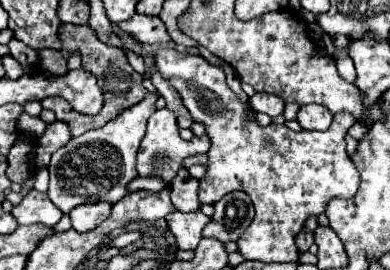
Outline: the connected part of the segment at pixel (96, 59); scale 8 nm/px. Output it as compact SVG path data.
M61 24L59 34L61 34L61 44L63 44L61 50L37 50L39 60L41 60L41 62L37 64L37 72L41 72L41 74L51 74L51 76L53 76L53 74L55 74L55 76L63 76L63 74L67 72L67 58L71 58L71 54L73 54L75 48L77 48L77 50L81 52L83 70L85 70L85 72L91 72L91 74L97 78L99 88L101 88L103 98L105 98L103 108L101 108L99 114L95 114L95 116L83 116L83 114L75 112L75 110L69 106L69 102L67 102L65 98L59 98L59 96L43 98L43 100L41 100L41 106L43 106L43 108L53 110L59 120L63 120L63 122L67 122L67 124L71 126L71 134L73 134L73 136L81 136L81 134L85 134L85 132L89 132L89 130L93 130L93 128L105 126L107 122L111 122L113 118L117 118L117 114L119 114L121 110L139 104L139 102L149 94L149 92L145 90L145 86L143 86L143 76L131 68L131 64L127 62L125 52L123 52L121 48L103 44L103 42L97 38L97 34L95 34L95 30L93 30L91 26Z

